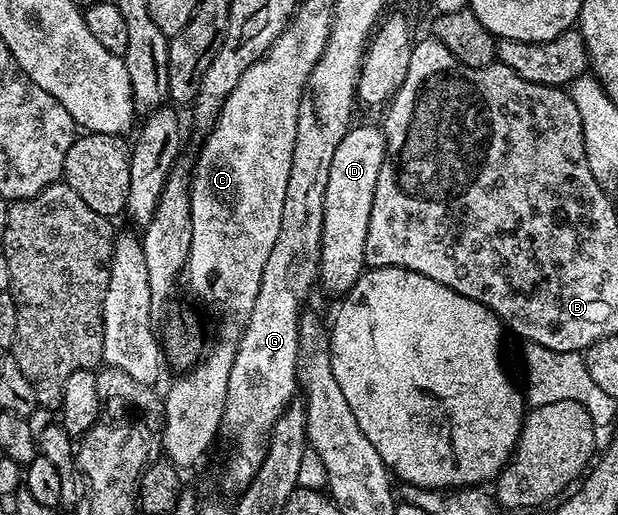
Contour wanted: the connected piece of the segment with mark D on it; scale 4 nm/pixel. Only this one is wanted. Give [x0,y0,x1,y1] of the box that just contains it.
[320,124,386,294]

